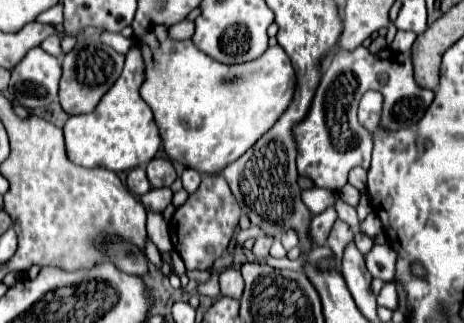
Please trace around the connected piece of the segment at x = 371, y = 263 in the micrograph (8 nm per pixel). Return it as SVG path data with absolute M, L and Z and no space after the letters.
M385 243L385 245L373 245L373 249L365 255L365 265L367 271L373 277L393 281L395 279L395 263L397 263L397 253Z

